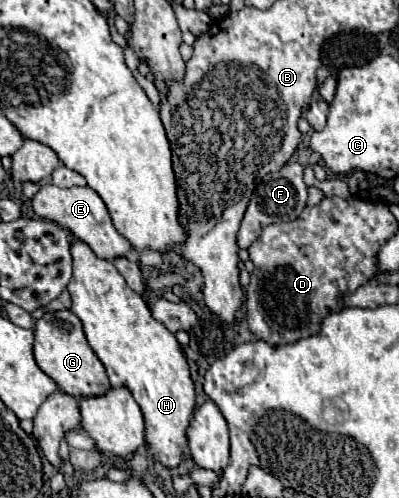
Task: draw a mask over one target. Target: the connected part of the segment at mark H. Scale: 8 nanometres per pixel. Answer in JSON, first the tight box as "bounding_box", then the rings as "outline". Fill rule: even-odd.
{"bounding_box":[68,238,196,468],"outline":[[[78,238],[72,240],[70,246],[72,252],[72,280],[68,284],[68,292],[72,298],[70,310],[80,318],[84,326],[84,334],[88,338],[88,344],[96,352],[96,356],[106,366],[110,384],[116,388],[118,384],[126,384],[130,388],[134,400],[142,408],[144,420],[146,420],[146,442],[152,450],[152,454],[168,468],[174,468],[182,462],[182,444],[186,444],[186,428],[190,426],[194,408],[196,408],[196,392],[194,382],[188,372],[186,356],[174,338],[174,334],[152,318],[148,304],[142,296],[138,296],[132,288],[128,288],[126,280],[120,276],[116,266],[110,260],[98,258],[90,246]]]}

